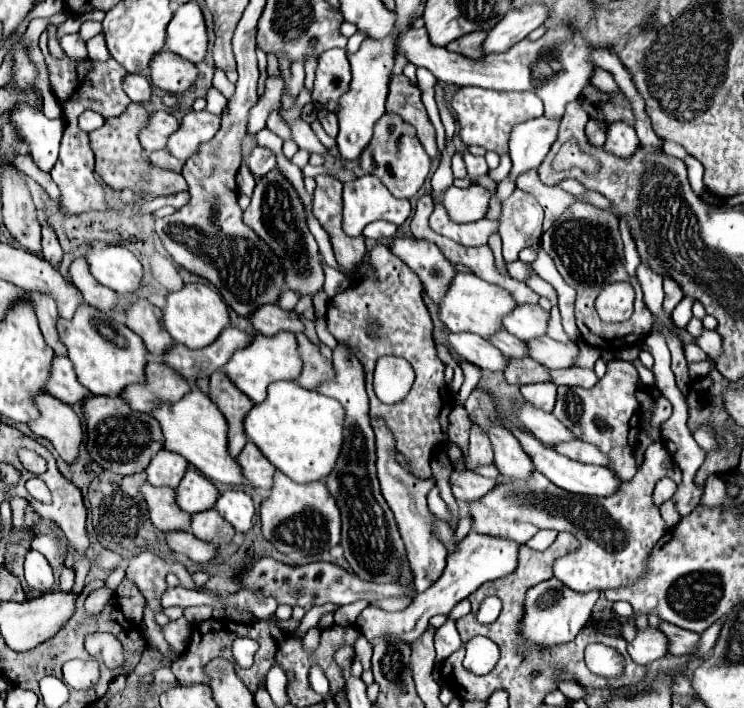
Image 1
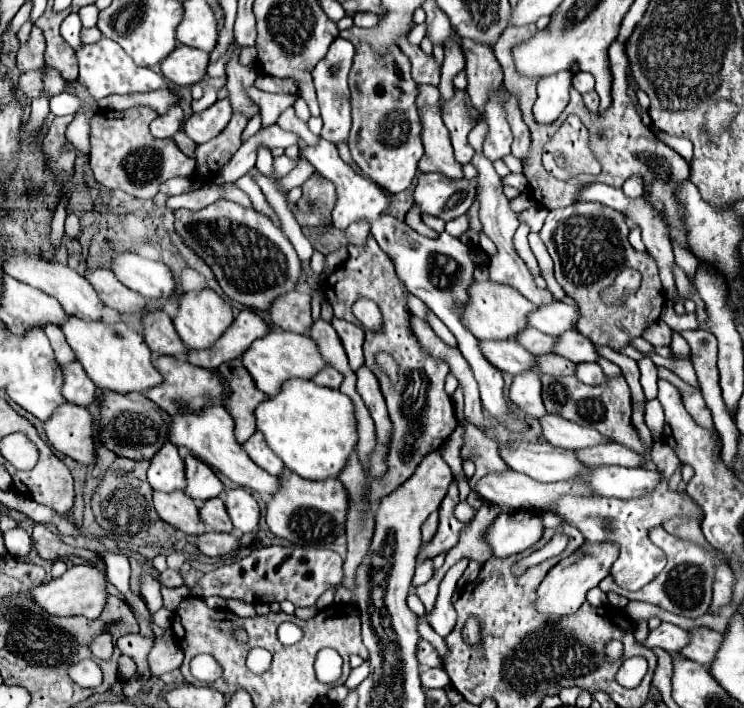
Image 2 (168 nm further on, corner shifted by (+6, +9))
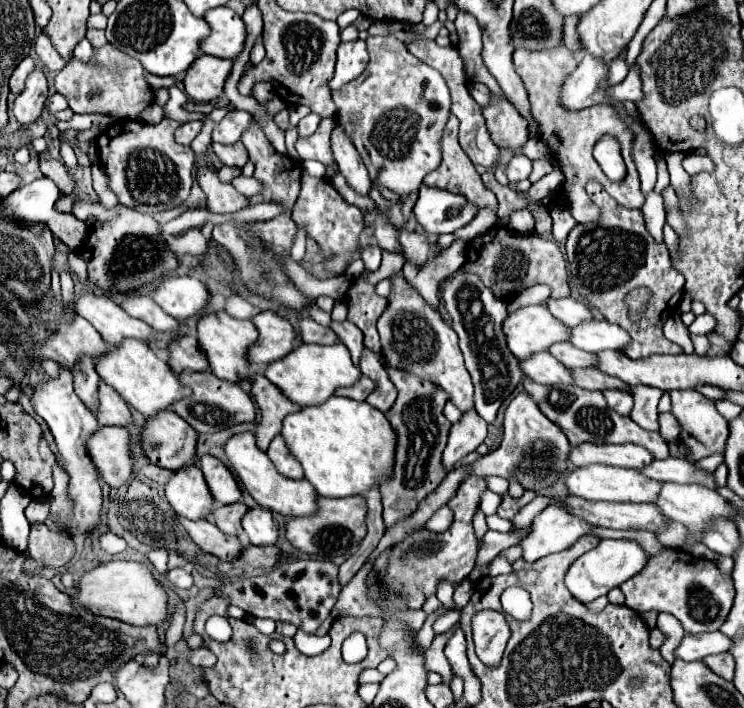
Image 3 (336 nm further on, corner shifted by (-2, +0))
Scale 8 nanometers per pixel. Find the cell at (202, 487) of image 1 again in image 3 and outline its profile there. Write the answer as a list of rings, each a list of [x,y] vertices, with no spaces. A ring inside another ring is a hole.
[[[205,454],[205,456],[201,456],[199,466],[201,466],[203,476],[209,484],[209,490],[217,502],[233,504],[233,502],[241,500],[241,488],[239,488],[235,476],[219,458]]]

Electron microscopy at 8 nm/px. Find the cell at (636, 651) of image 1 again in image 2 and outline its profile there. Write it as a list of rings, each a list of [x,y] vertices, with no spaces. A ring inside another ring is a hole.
[[[661,623],[657,629],[649,631],[647,639],[641,643],[647,649],[661,647],[665,651],[679,651],[689,643],[689,633],[677,625],[671,623]]]

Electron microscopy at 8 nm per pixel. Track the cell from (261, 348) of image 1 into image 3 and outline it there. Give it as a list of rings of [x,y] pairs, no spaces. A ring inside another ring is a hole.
[[[301,344],[293,352],[289,352],[283,360],[271,362],[265,376],[291,400],[301,406],[319,406],[327,398],[335,394],[337,388],[353,386],[359,382],[361,372],[351,362],[351,356],[343,344],[333,346],[315,346],[315,344]]]

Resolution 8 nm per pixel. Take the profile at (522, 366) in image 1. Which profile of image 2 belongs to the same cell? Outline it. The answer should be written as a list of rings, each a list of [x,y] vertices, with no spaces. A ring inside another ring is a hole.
[[[547,353],[547,355],[537,355],[535,357],[535,369],[539,373],[547,373],[547,375],[573,375],[575,373],[575,363],[567,361],[565,357]]]

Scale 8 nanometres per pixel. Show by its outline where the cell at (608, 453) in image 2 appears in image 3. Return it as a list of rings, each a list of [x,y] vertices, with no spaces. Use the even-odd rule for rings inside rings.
[[[665,458],[665,460],[655,460],[649,466],[641,470],[645,476],[661,482],[677,482],[677,484],[703,484],[707,488],[715,488],[715,474],[707,472],[703,468],[697,468],[693,462],[687,458]]]

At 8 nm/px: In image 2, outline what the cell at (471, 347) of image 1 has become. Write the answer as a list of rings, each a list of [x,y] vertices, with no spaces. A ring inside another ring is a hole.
[[[515,339],[505,341],[479,341],[479,347],[485,355],[485,359],[497,367],[499,371],[507,371],[511,375],[519,375],[533,367],[533,355],[525,351]]]

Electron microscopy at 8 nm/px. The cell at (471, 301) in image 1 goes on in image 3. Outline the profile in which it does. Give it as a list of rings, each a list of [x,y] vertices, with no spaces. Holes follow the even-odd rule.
[[[545,304],[519,308],[509,314],[503,322],[509,350],[519,358],[527,360],[535,352],[547,350],[555,342],[569,342],[571,328],[557,320]]]

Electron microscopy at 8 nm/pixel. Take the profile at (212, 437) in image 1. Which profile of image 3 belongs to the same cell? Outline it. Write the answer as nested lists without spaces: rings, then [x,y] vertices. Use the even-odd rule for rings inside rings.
[[[245,432],[245,434],[237,434],[233,438],[227,440],[225,444],[225,452],[229,456],[229,466],[231,470],[239,476],[241,484],[247,488],[247,492],[253,496],[253,500],[271,510],[271,512],[277,512],[277,514],[283,514],[283,516],[313,516],[319,506],[317,506],[317,494],[313,490],[313,484],[307,482],[305,478],[303,480],[291,480],[291,478],[285,478],[277,472],[277,468],[271,464],[271,460],[267,458],[265,452],[261,452],[255,444],[255,436]]]

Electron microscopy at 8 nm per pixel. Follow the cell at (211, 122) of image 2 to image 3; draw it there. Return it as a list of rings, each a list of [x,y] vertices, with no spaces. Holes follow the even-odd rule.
[[[241,110],[227,112],[227,116],[213,130],[213,142],[221,142],[221,144],[239,142],[241,134],[249,128],[251,122],[253,122],[253,116],[249,112],[241,112]]]

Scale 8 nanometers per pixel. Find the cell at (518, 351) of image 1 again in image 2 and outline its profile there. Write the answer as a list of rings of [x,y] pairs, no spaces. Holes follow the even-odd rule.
[[[525,327],[523,331],[519,331],[519,335],[515,335],[517,343],[523,343],[523,347],[527,351],[531,351],[533,355],[541,355],[541,353],[551,353],[553,345],[555,345],[555,337],[545,335],[541,331],[535,331],[533,327]]]

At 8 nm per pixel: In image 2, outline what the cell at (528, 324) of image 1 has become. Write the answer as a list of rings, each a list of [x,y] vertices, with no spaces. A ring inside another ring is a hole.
[[[557,301],[557,303],[539,305],[535,311],[531,311],[531,315],[527,315],[527,325],[549,335],[559,335],[571,329],[571,323],[577,319],[579,319],[579,311],[575,307]]]

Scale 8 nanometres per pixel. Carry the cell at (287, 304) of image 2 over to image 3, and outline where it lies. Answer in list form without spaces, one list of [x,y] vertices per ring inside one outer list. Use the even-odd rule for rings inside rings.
[[[309,316],[301,320],[301,338],[303,342],[313,342],[313,344],[337,344],[339,342],[339,338],[335,336],[331,328],[317,324]]]

